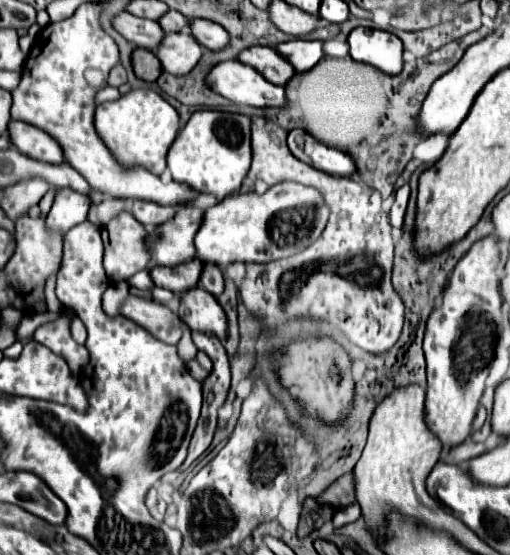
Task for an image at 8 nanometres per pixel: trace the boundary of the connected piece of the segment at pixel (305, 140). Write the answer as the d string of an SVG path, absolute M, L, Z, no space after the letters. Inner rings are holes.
M294 129L288 133L288 147L296 159L308 163L318 171L342 177L356 173L356 165L348 153L322 145L302 129Z

